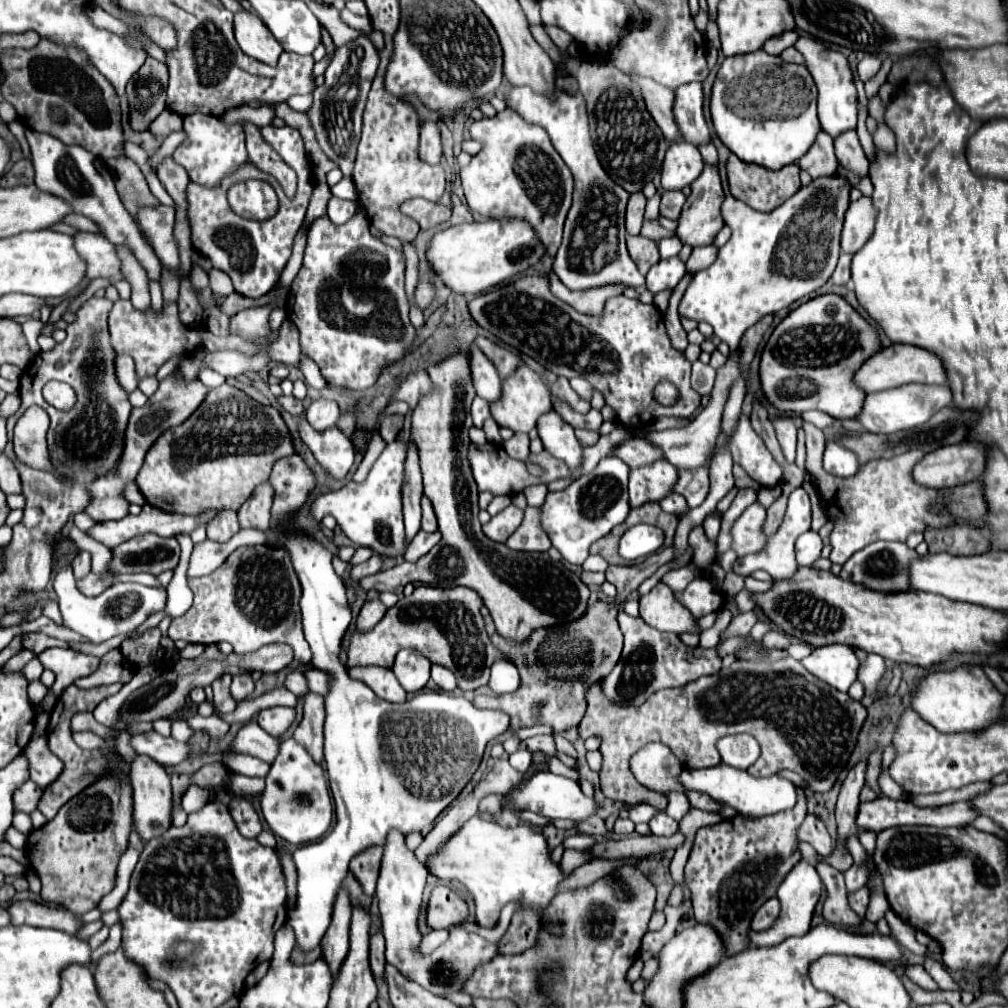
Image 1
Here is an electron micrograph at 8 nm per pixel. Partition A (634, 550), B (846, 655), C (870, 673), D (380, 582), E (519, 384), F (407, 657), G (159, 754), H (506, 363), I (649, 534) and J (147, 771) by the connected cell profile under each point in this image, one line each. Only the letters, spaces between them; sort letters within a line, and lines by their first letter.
A I
B
C
D
E
F
G
H
J

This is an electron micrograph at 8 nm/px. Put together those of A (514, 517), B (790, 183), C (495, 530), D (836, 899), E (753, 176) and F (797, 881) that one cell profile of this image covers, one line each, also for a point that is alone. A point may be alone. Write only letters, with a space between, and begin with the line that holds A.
A C
B E
D
F

